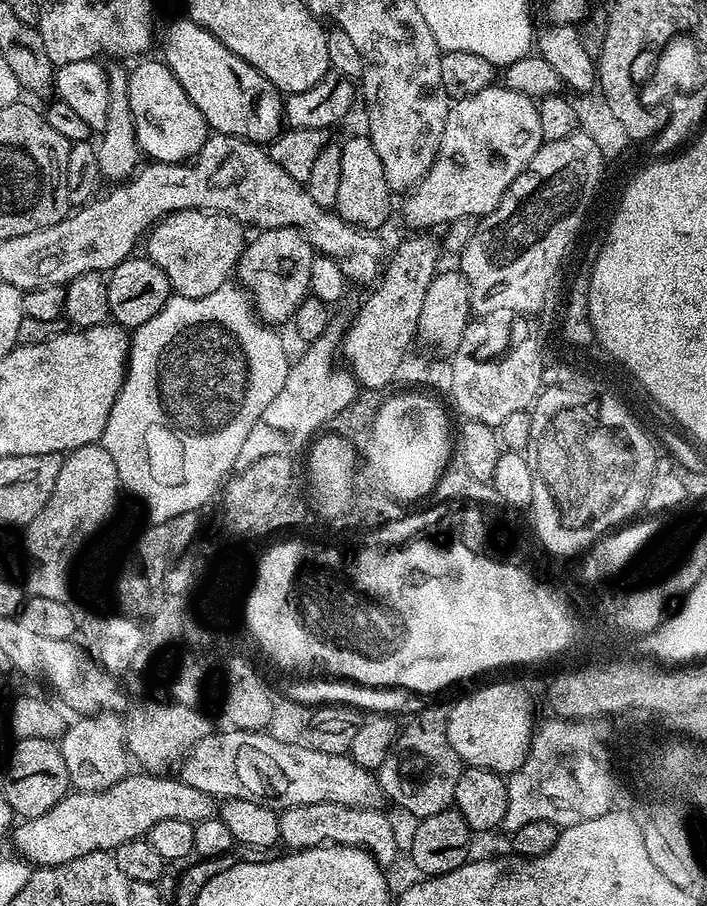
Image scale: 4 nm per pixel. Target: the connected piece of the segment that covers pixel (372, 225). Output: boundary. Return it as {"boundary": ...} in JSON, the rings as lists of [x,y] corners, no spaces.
{"boundary":[[[367,135],[352,136],[340,144],[342,150],[342,179],[338,186],[335,213],[337,216],[365,230],[380,230],[388,220],[388,211],[392,208],[393,192],[388,189],[386,174],[382,170],[382,158],[374,150]]]}

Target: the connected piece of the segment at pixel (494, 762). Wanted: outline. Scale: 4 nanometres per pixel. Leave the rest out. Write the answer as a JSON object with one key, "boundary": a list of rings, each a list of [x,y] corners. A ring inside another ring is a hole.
{"boundary":[[[488,684],[464,696],[443,721],[454,754],[469,768],[511,774],[526,762],[534,733],[532,700],[516,684]]]}

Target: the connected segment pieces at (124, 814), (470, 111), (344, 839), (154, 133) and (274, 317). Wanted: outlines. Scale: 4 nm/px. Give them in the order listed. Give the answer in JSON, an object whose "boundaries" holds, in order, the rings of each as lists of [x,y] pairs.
{"boundaries":[[[[146,772],[131,773],[124,776],[112,787],[100,792],[69,791],[46,813],[34,819],[23,819],[13,827],[12,838],[16,851],[25,861],[35,867],[48,867],[50,865],[62,865],[74,858],[84,857],[88,853],[114,851],[120,845],[132,840],[141,839],[147,832],[165,821],[166,818],[176,818],[178,821],[186,821],[195,824],[198,821],[211,819],[217,811],[215,797],[206,795],[204,791],[196,790],[178,778],[166,778],[158,774]]],[[[493,86],[455,101],[448,109],[436,161],[430,166],[424,181],[407,193],[404,220],[412,227],[409,229],[432,230],[435,224],[444,226],[463,215],[489,216],[498,202],[502,202],[510,182],[514,182],[514,178],[522,174],[522,170],[531,162],[543,143],[545,139],[542,122],[538,122],[538,104],[531,96],[518,94],[503,86]]],[[[322,802],[321,804],[311,804],[310,806],[294,806],[285,808],[279,813],[280,818],[280,840],[288,843],[292,850],[303,850],[306,848],[319,848],[329,844],[343,844],[346,848],[363,848],[369,852],[381,866],[389,866],[396,860],[396,832],[392,829],[392,824],[388,821],[388,816],[380,812],[379,807],[375,808],[355,808],[354,806],[342,806],[341,804],[331,804]]],[[[141,59],[131,65],[128,73],[128,93],[130,94],[130,114],[134,120],[136,141],[141,153],[149,161],[161,164],[179,164],[188,160],[208,141],[210,129],[204,121],[202,110],[190,102],[186,90],[174,78],[163,59]]],[[[266,228],[255,235],[245,243],[235,275],[240,276],[241,285],[250,289],[250,299],[259,319],[269,326],[287,325],[310,292],[312,243],[299,228]]]]}

